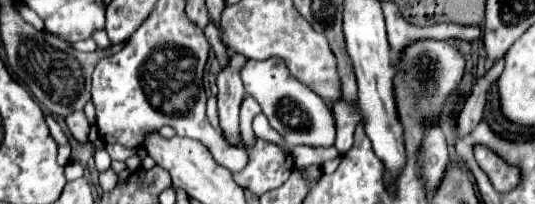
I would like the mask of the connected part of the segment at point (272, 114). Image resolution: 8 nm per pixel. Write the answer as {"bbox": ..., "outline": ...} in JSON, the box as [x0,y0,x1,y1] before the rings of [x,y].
{"bbox":[243,57,335,147],"outline":[[[271,57],[267,61],[247,61],[243,67],[245,91],[261,105],[269,125],[285,139],[287,147],[333,147],[335,145],[335,117],[327,103],[313,93],[305,83],[297,81],[283,59]]]}

